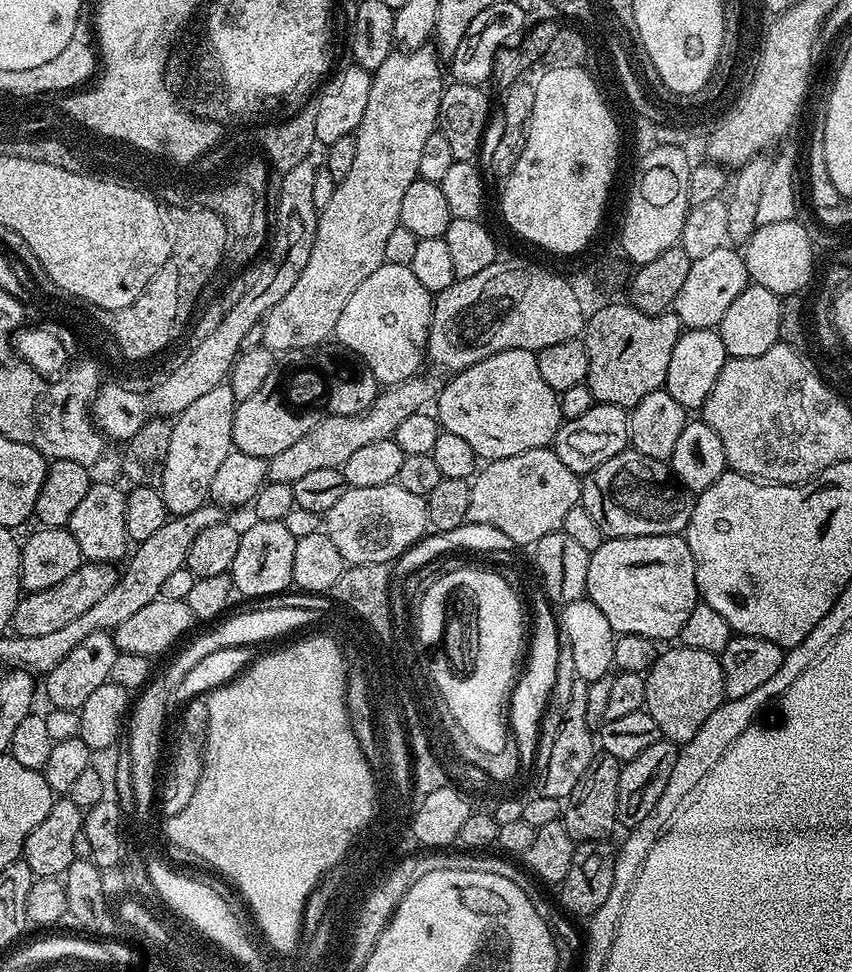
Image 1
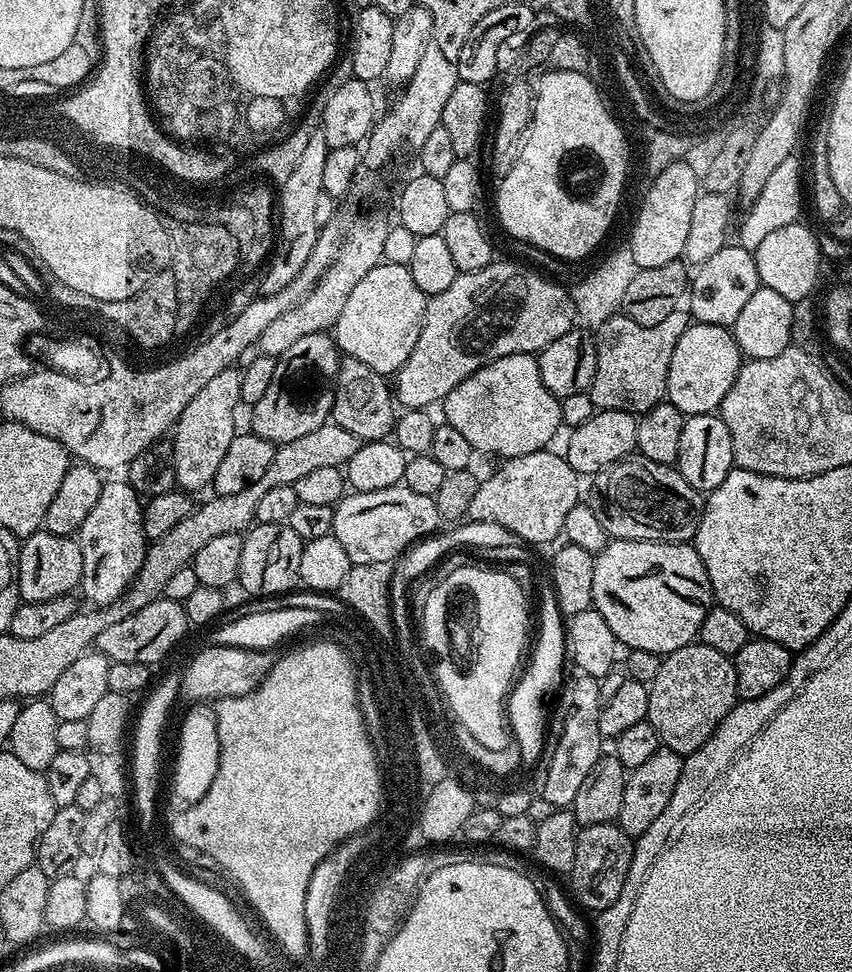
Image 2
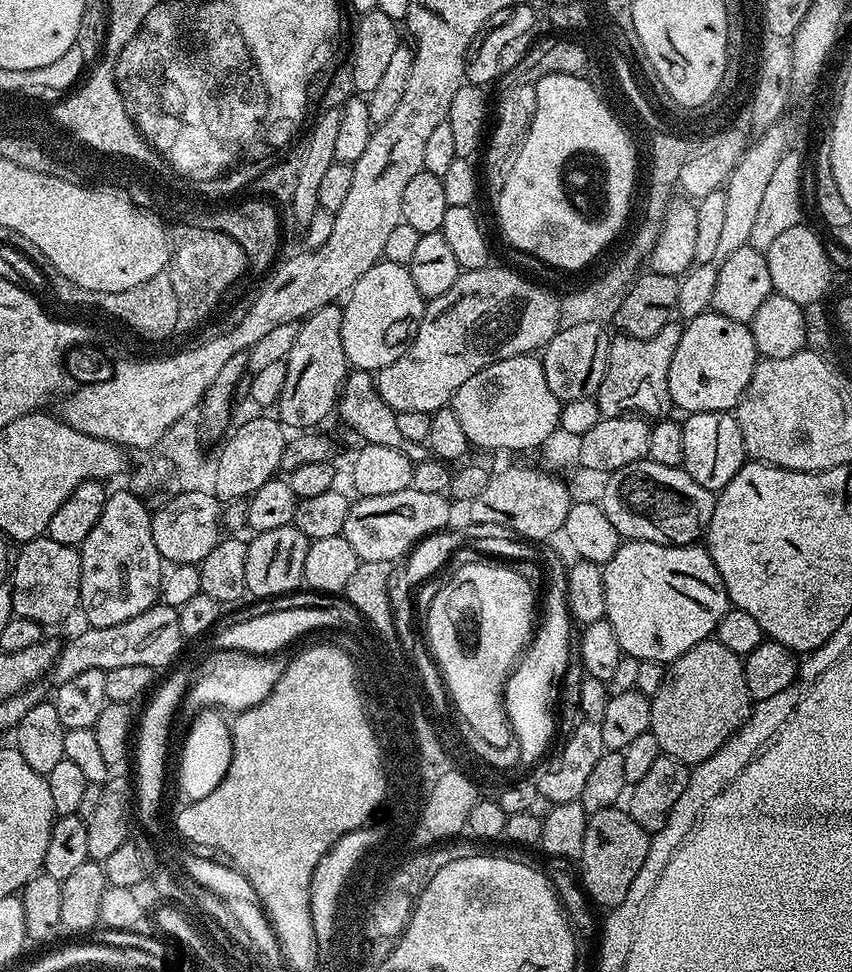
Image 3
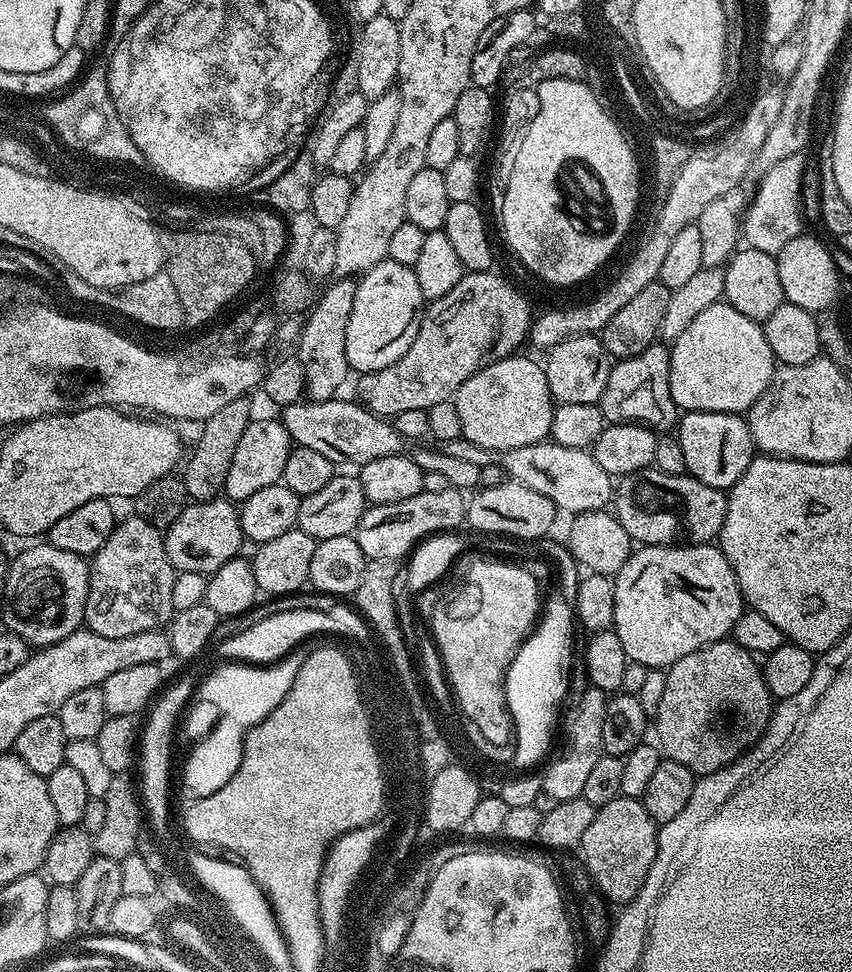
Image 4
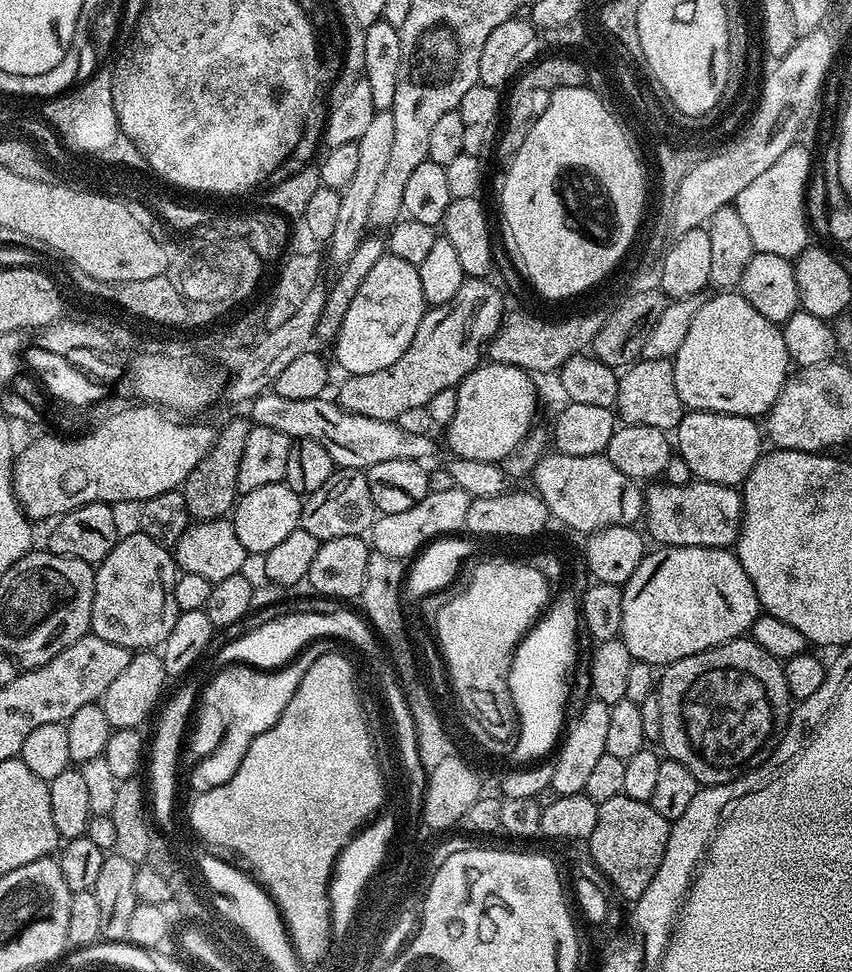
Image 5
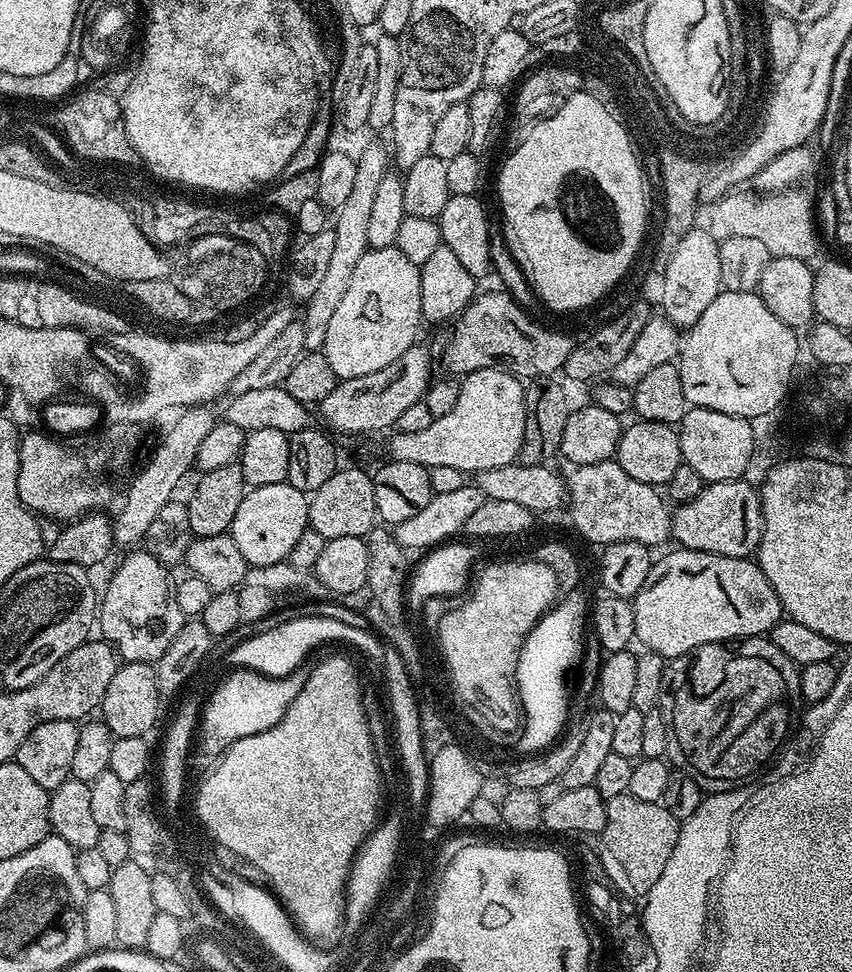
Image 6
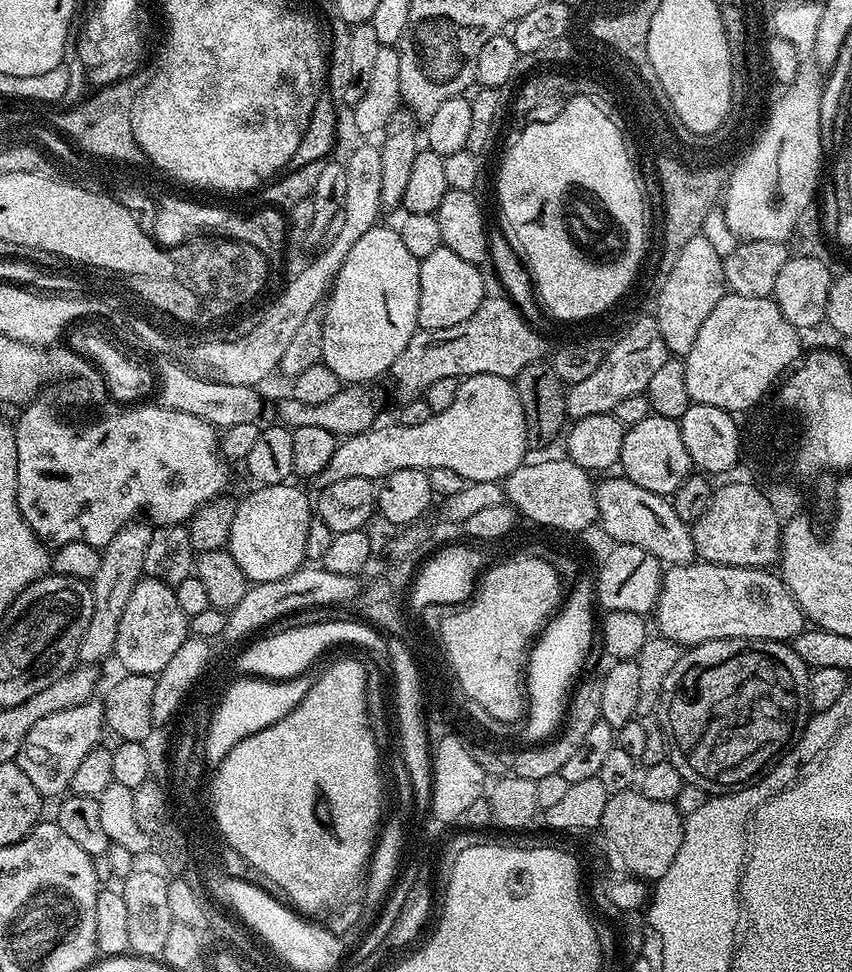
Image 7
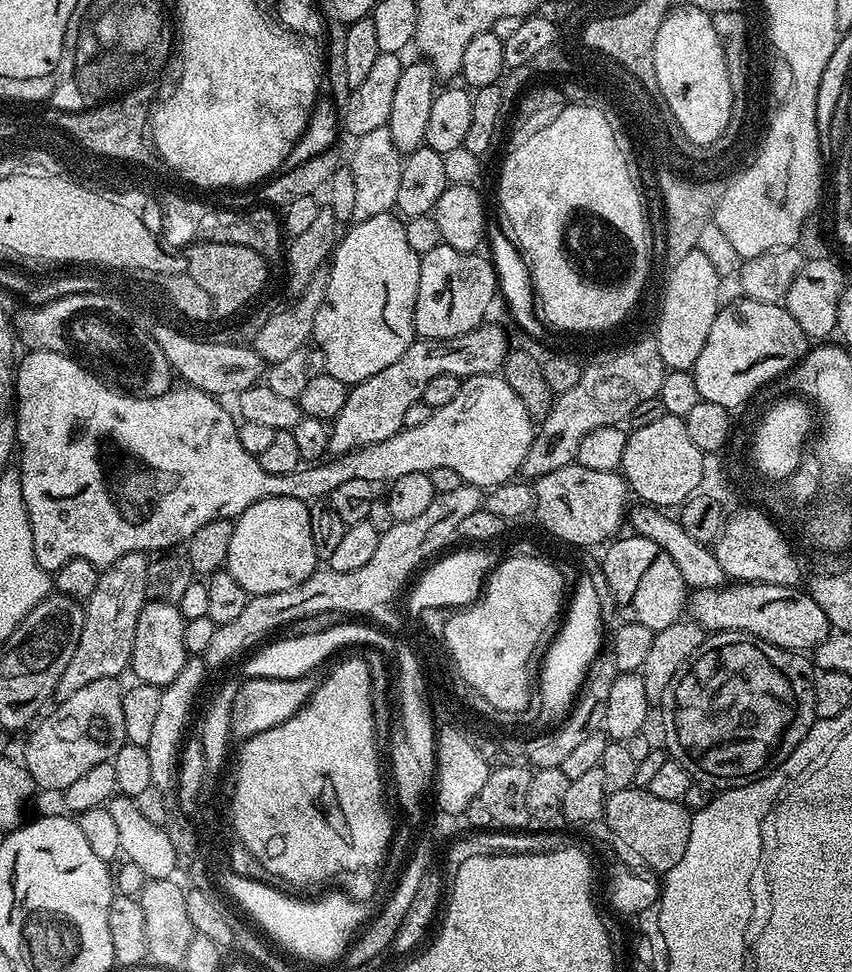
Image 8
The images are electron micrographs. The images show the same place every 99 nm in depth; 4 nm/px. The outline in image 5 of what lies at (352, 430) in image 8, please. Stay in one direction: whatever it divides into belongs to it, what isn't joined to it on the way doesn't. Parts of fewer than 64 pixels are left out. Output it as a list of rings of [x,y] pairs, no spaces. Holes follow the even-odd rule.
[[[509,311],[500,329],[486,345],[486,356],[493,364],[518,366],[529,374],[555,373],[572,356],[581,355],[594,342],[594,334],[602,330],[605,313],[588,312],[585,316],[572,316],[569,320],[543,320],[528,312]]]

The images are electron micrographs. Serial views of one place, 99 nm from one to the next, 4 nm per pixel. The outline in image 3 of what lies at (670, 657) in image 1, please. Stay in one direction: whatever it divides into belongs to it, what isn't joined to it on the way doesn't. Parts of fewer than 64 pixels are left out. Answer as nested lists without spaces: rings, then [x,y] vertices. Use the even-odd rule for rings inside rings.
[[[714,638],[703,640],[667,665],[662,686],[650,699],[650,730],[658,738],[661,753],[689,766],[700,764],[721,748],[744,725],[754,703],[747,690],[744,660]]]

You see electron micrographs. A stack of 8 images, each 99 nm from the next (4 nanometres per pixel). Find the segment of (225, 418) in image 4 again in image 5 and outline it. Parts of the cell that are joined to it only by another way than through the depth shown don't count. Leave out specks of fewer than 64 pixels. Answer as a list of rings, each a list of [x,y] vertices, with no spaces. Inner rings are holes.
[[[245,417],[234,418],[223,428],[221,426],[210,454],[184,480],[180,491],[186,498],[186,508],[191,519],[195,521],[223,519],[235,507],[240,494],[237,490],[239,463],[251,427],[251,423]]]

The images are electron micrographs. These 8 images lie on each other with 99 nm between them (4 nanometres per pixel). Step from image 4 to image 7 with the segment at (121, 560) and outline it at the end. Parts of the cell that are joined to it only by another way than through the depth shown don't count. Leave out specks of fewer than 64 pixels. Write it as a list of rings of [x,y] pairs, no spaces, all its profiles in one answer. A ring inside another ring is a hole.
[[[145,577],[136,584],[122,612],[114,658],[126,674],[156,676],[174,658],[175,651],[182,646],[189,634],[190,620],[182,614],[175,589],[161,580]]]

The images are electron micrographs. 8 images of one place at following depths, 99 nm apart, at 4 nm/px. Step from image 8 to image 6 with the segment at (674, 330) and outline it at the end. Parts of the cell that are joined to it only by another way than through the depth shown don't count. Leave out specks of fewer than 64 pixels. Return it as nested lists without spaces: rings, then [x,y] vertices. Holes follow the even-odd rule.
[[[698,226],[695,232],[690,232],[688,240],[679,242],[674,254],[666,264],[665,285],[663,287],[662,309],[663,319],[669,320],[681,330],[687,330],[702,318],[706,306],[718,298],[722,282],[722,269],[718,262],[720,241],[708,232],[707,227]]]

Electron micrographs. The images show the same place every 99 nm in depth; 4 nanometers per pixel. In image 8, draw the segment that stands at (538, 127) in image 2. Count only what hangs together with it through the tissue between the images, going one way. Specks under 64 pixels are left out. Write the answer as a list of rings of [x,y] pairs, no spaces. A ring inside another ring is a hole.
[[[577,106],[573,112],[563,112],[560,115],[560,120],[552,123],[552,128],[543,128],[538,135],[528,139],[528,144],[523,144],[519,151],[509,151],[504,160],[504,169],[500,172],[500,214],[499,219],[502,221],[503,230],[506,238],[512,242],[518,250],[518,254],[525,260],[526,266],[529,268],[529,273],[532,275],[533,290],[535,298],[538,301],[538,312],[541,317],[553,329],[561,328],[564,332],[604,332],[607,328],[616,328],[628,315],[632,312],[632,307],[640,300],[640,295],[644,292],[644,283],[648,280],[648,256],[646,253],[649,249],[649,244],[644,240],[644,216],[640,216],[640,200],[636,200],[636,188],[632,188],[632,184],[628,181],[628,172],[624,172],[624,160],[620,160],[620,152],[616,152],[616,144],[612,144],[612,132],[608,132],[608,124],[604,120],[604,116],[600,116],[600,112],[588,112],[588,108]]]

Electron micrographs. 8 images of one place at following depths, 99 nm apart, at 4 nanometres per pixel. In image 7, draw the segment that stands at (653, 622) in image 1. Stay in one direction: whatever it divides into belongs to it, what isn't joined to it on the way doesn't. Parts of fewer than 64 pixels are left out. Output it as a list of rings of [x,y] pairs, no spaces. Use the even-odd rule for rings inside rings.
[[[707,562],[674,564],[661,575],[655,616],[655,631],[681,646],[708,640],[791,642],[806,627],[803,610],[775,571]]]

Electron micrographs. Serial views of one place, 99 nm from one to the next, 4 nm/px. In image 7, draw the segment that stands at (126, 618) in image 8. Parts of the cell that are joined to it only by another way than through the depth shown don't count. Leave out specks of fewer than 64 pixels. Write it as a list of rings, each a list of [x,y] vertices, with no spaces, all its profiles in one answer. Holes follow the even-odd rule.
[[[133,522],[118,530],[114,538],[100,553],[98,574],[92,581],[92,597],[94,598],[94,614],[90,618],[90,626],[86,626],[86,634],[82,634],[79,659],[83,663],[93,666],[99,665],[99,660],[104,660],[113,655],[116,650],[118,638],[118,624],[122,619],[122,612],[130,599],[137,583],[144,576],[144,559],[146,546],[150,546],[154,528],[148,522]]]

